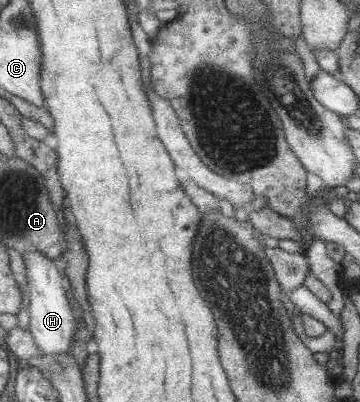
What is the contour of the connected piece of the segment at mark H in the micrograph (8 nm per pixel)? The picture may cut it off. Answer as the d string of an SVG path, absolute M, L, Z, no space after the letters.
M26 250L22 255L24 275L29 293L29 324L34 343L40 348L41 356L54 356L68 352L75 333L76 322L64 289L64 275L59 273L49 257L34 250Z

